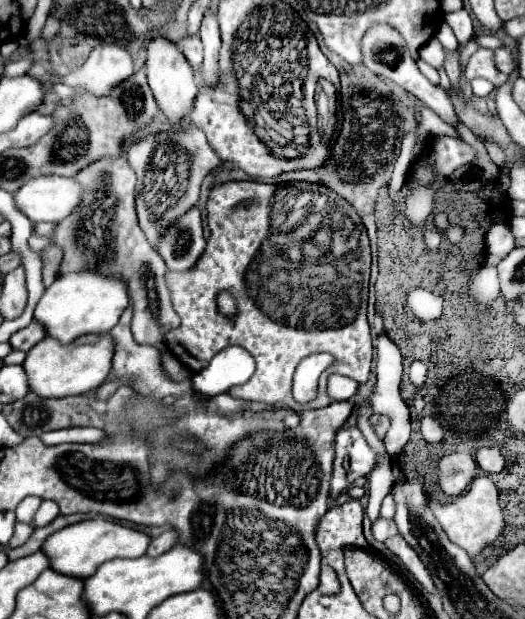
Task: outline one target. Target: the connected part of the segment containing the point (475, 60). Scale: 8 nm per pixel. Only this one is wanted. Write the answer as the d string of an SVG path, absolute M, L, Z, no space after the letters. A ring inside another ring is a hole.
M477 49L471 55L471 59L465 67L465 77L469 81L475 77L483 77L483 79L491 81L495 87L501 87L509 79L509 75L497 71L497 67L493 63L493 51L491 49Z

